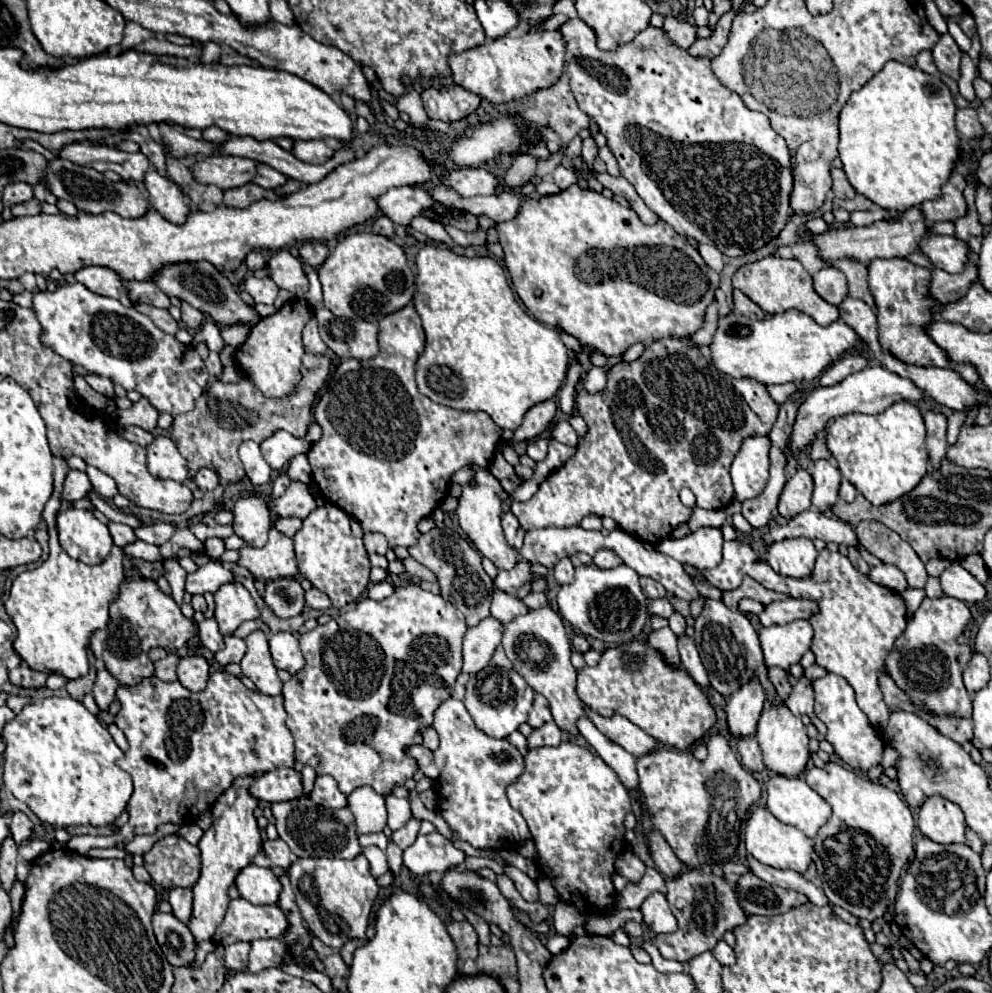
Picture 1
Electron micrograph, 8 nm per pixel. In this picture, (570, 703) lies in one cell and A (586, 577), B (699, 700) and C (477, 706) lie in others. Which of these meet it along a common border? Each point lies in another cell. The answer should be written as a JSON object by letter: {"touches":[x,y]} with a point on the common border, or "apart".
{"A":{"touches":[561,617]},"B":{"touches":[575,690]},"C":{"touches":[524,679]}}

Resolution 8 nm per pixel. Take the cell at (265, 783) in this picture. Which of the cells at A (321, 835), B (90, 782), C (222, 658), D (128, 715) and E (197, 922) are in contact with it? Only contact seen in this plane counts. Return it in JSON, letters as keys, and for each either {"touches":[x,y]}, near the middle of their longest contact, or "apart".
{"A":{"touches":[287,800]},"B":"apart","C":"apart","D":{"touches":[275,768]},"E":{"touches":[251,793]}}

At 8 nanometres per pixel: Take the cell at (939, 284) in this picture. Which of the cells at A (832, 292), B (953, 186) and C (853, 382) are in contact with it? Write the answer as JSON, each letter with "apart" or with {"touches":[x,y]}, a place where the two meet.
{"A":"apart","B":"apart","C":"apart"}

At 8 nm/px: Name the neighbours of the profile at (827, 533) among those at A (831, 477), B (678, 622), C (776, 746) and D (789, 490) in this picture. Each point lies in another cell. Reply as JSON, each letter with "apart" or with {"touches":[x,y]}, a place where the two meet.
{"A":{"touches":[819,510]},"B":"apart","C":"apart","D":{"touches":[799,512]}}

